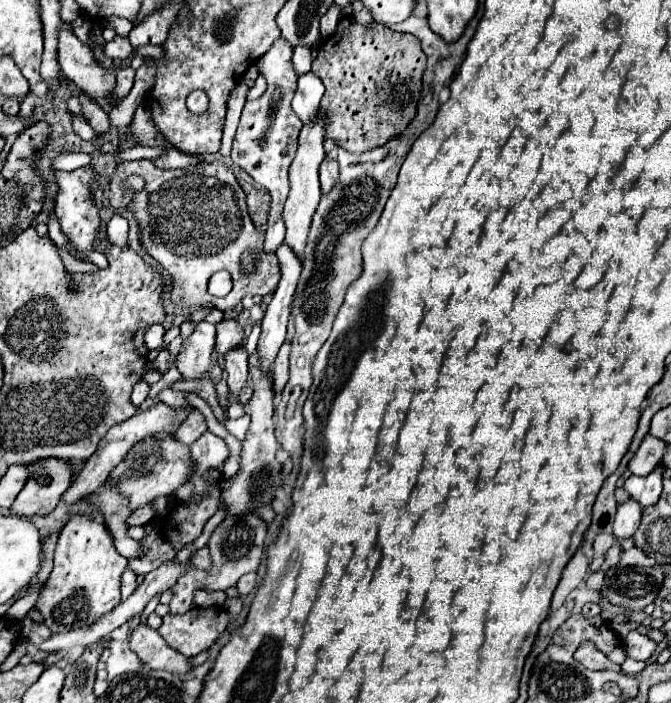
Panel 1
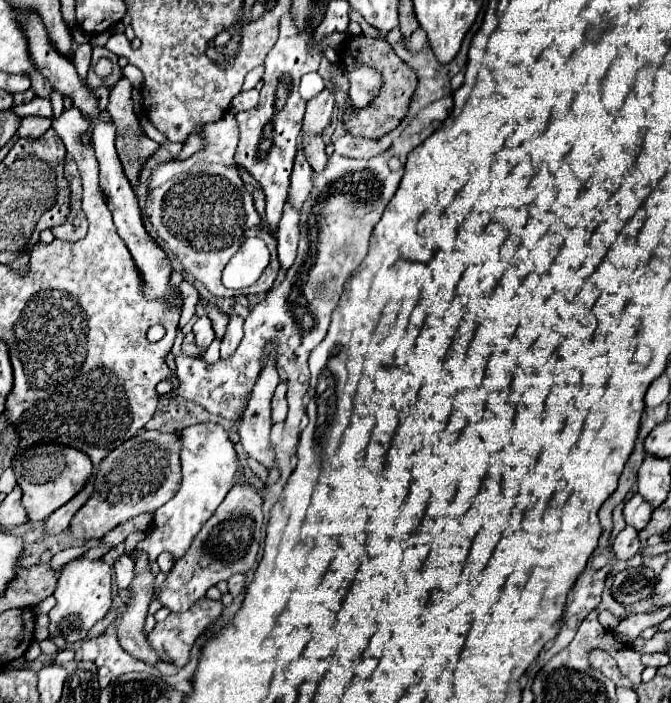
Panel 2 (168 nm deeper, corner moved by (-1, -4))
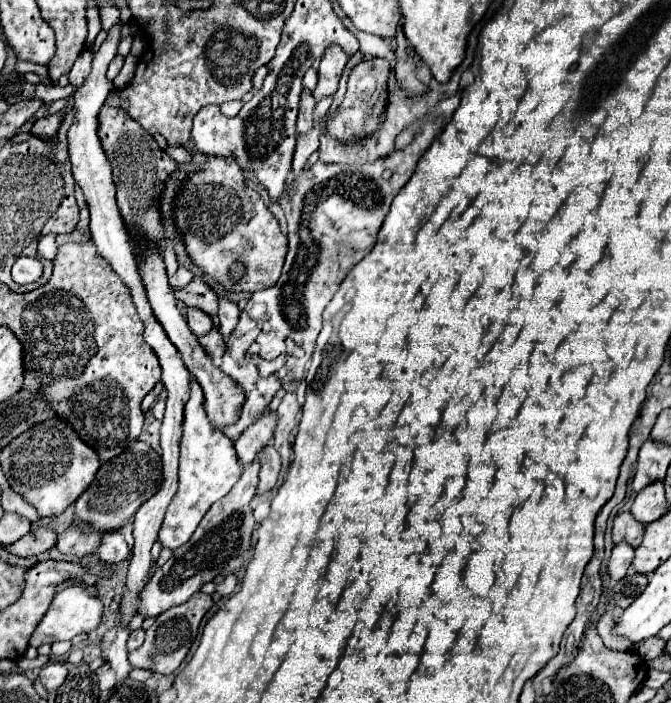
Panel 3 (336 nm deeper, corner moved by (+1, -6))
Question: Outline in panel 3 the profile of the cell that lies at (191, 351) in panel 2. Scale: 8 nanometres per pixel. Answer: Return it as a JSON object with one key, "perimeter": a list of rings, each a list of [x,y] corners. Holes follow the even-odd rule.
{"perimeter":[[[213,328],[207,336],[199,338],[199,343],[205,349],[207,354],[213,359],[213,362],[219,362],[223,352],[225,352],[225,340],[223,340],[219,330]]]}

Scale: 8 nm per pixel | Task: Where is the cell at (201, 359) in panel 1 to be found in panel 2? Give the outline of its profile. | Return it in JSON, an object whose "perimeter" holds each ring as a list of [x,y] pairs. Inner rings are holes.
{"perimeter":[[[207,316],[197,318],[197,322],[193,324],[193,334],[195,334],[195,344],[197,344],[197,346],[201,346],[201,348],[209,348],[209,344],[211,344],[213,338],[215,338],[211,320],[209,320]]]}

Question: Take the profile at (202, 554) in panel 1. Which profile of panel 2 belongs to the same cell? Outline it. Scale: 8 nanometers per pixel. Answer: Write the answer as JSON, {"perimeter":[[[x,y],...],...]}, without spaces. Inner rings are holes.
{"perimeter":[[[201,422],[185,428],[181,432],[181,486],[179,492],[165,502],[159,510],[153,514],[153,530],[149,536],[137,544],[137,548],[147,550],[149,554],[149,566],[151,572],[157,574],[157,556],[161,552],[171,552],[173,558],[181,558],[195,538],[195,534],[201,530],[203,522],[215,512],[215,508],[225,500],[227,492],[233,488],[237,470],[239,470],[239,458],[233,448],[233,442],[229,440],[229,434],[213,422]]]}

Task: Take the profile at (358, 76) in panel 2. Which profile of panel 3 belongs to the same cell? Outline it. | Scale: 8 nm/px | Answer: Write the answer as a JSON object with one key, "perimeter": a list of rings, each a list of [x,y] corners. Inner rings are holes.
{"perimeter":[[[371,58],[371,60],[361,60],[349,74],[347,80],[347,94],[335,112],[333,120],[327,126],[327,134],[341,140],[341,142],[351,142],[351,140],[361,140],[365,136],[371,136],[379,124],[381,116],[385,114],[385,102],[387,102],[387,78],[389,78],[389,62],[383,58]]]}

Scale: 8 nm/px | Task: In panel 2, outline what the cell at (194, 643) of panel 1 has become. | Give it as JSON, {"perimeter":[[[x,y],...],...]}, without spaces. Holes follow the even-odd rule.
{"perimeter":[[[201,598],[187,612],[171,612],[163,622],[157,622],[155,628],[151,630],[151,634],[147,636],[147,640],[149,640],[151,648],[159,654],[159,658],[163,658],[165,662],[173,662],[177,668],[181,668],[189,662],[191,646],[195,644],[195,640],[205,632],[207,626],[211,626],[219,618],[221,610],[223,610],[221,600]]]}

